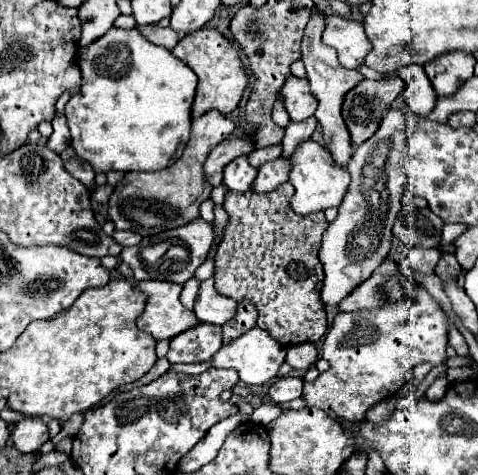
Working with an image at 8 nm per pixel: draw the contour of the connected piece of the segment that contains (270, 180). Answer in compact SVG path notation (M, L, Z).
M278 158L274 162L262 164L258 168L256 180L252 182L252 192L258 192L258 194L272 192L276 186L280 186L288 180L288 172L290 172L288 158Z

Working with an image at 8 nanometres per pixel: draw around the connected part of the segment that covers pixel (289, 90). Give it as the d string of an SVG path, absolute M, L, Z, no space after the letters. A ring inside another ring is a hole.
M292 74L284 82L284 88L280 88L278 98L284 102L284 108L294 122L302 122L310 118L318 106L318 100L314 98L314 94L308 88L308 80L296 78Z

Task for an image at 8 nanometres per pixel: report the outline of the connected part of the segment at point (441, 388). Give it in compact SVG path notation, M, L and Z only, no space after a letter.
M440 376L440 378L436 378L436 380L430 384L430 388L426 390L426 398L428 398L428 400L440 400L440 398L444 396L446 388L448 388L448 380Z

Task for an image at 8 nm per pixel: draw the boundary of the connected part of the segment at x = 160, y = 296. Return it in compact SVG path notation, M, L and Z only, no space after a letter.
M148 280L138 282L138 290L146 296L146 308L136 318L136 324L156 340L172 340L172 336L198 324L194 312L180 304L180 284Z

